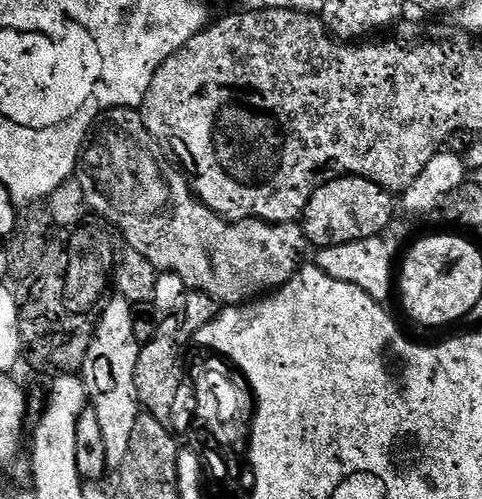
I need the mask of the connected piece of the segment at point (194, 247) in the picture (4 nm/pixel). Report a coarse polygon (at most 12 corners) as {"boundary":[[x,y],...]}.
{"boundary":[[136,108],[93,122],[86,206],[236,307],[302,272],[291,221],[202,205]]}

